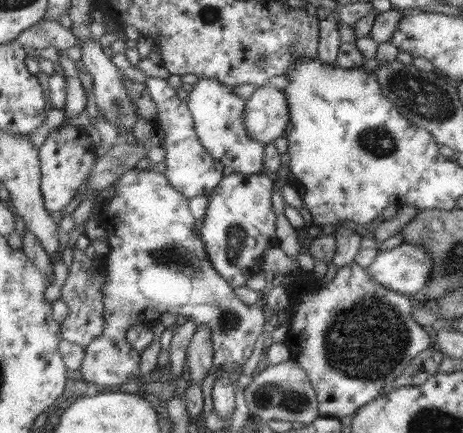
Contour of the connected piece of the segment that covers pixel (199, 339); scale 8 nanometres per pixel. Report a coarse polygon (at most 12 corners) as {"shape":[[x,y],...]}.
{"shape":[[197,326],[186,375],[197,385],[213,367],[209,327]]}

